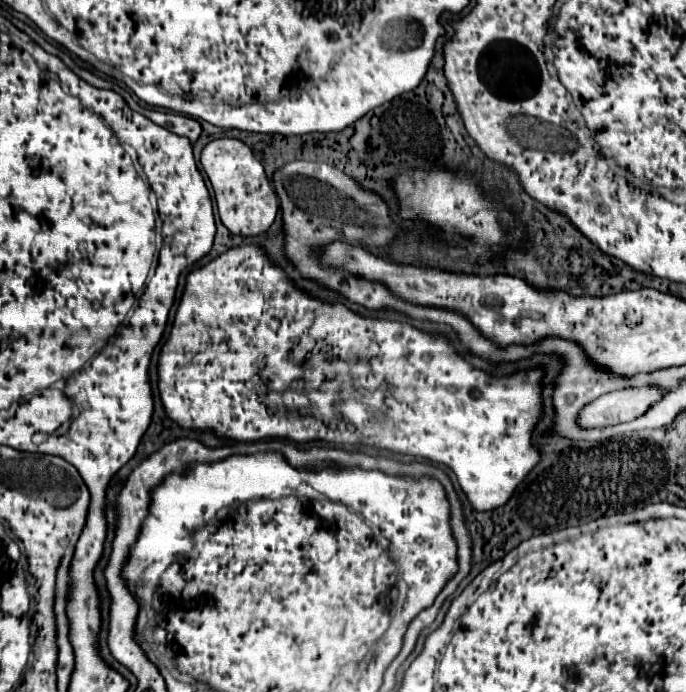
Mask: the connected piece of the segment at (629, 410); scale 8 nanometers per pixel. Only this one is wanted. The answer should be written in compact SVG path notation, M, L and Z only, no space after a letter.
M657 384L629 386L615 392L607 392L587 404L579 414L579 424L585 428L611 426L635 420L645 414L655 402L659 402L667 390Z

